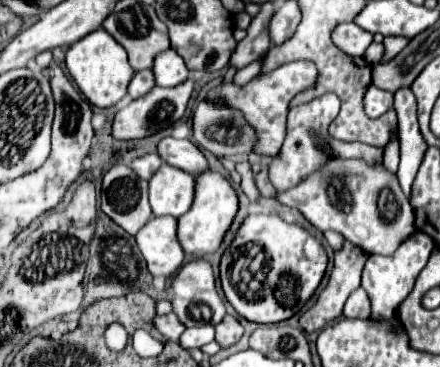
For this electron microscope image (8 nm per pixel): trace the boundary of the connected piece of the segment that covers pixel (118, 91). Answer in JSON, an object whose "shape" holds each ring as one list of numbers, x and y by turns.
{"shape":[[104,28,90,32,80,42,70,46,70,50,66,52,66,68,78,84,80,92,88,98,90,104,98,108,110,108,120,102,128,94,128,84,134,78,126,50]]}

